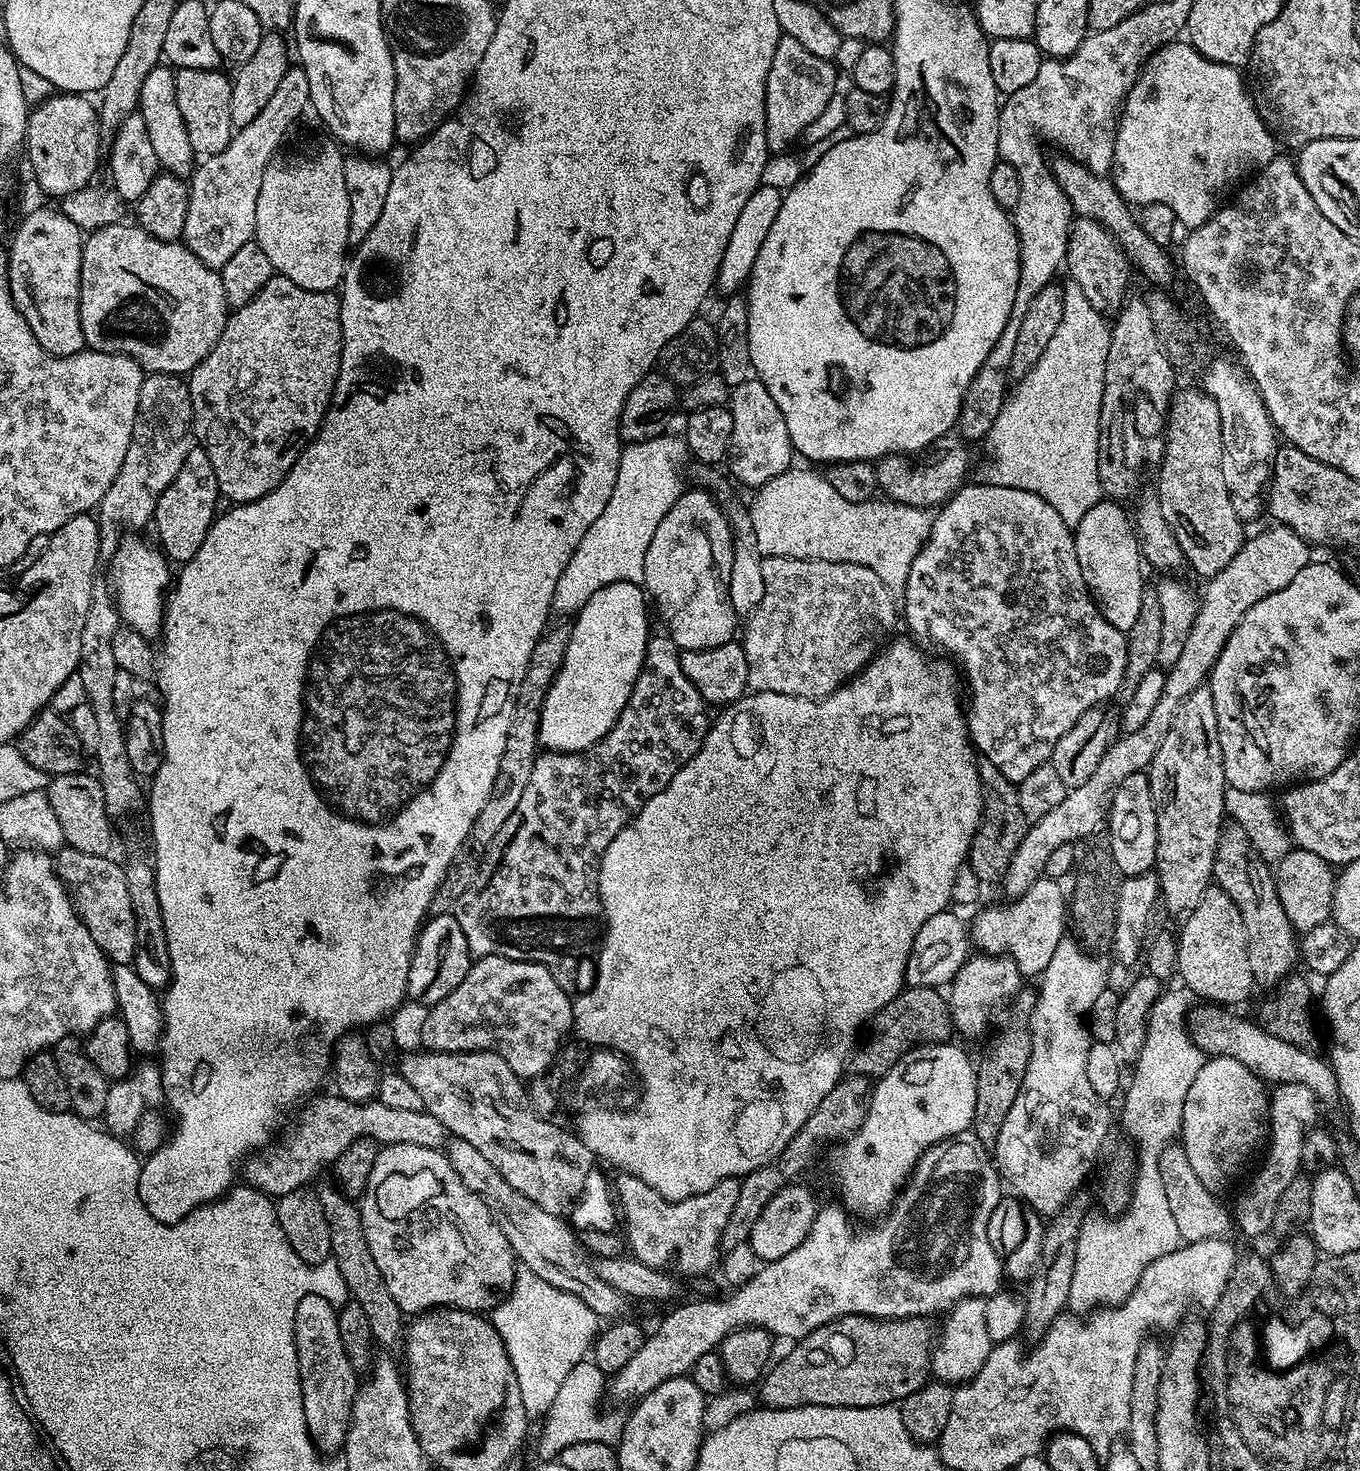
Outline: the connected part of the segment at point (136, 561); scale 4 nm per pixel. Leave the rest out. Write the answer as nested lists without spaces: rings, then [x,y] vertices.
[[[121,539],[116,545],[116,553],[110,558],[110,564],[112,564],[112,584],[110,583],[110,588],[116,597],[116,608],[120,611],[121,621],[145,638],[161,635],[164,626],[164,606],[170,591],[169,561],[163,551],[155,543],[152,544],[147,544],[144,540]]]

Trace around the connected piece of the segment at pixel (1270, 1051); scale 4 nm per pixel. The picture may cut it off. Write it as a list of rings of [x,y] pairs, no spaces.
[[[1200,1006],[1191,1013],[1190,1031],[1192,1040],[1209,1057],[1232,1056],[1242,1066],[1249,1068],[1269,1085],[1277,1084],[1312,1084],[1312,1093],[1321,1105],[1337,1103],[1340,1090],[1332,1065],[1327,1059],[1315,1056],[1308,1048],[1299,1048],[1290,1042],[1282,1042],[1282,1038],[1274,1038],[1257,1023],[1251,1024],[1240,1016],[1231,1016],[1231,1011],[1220,1006]]]

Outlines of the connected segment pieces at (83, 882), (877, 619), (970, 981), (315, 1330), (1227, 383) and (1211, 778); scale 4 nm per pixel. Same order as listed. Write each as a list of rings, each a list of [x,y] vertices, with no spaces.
[[[64,846],[55,853],[54,863],[57,876],[63,880],[76,905],[76,913],[80,915],[86,930],[90,930],[90,938],[98,942],[112,964],[131,964],[136,949],[134,908],[130,906],[124,864],[112,859],[111,855],[82,854],[82,850]]]
[[[765,556],[760,565],[762,578],[766,581],[766,594],[762,594],[762,602],[758,602],[751,616],[747,617],[745,624],[748,625],[742,628],[748,686],[752,692],[786,694],[797,696],[800,700],[822,700],[861,672],[893,635],[891,632],[896,620],[898,624],[898,604],[892,601],[895,600],[893,593],[888,591],[874,570],[857,564],[789,556]]]
[[[987,954],[969,955],[950,983],[947,993],[948,1008],[952,1011],[952,1022],[957,1033],[964,1036],[980,1036],[988,1028],[992,1015],[1003,1004],[1011,1005],[1017,992],[1022,988],[1022,977],[1018,966],[1007,956]]]
[[[319,1291],[300,1297],[298,1310],[294,1314],[294,1342],[298,1354],[298,1370],[302,1382],[302,1408],[306,1410],[306,1424],[312,1436],[312,1443],[324,1454],[336,1454],[343,1449],[344,1439],[352,1421],[352,1407],[358,1387],[358,1374],[350,1366],[350,1358],[346,1358],[346,1350],[342,1350],[342,1338],[338,1335],[338,1308],[327,1300],[327,1295]]]
[[[1216,360],[1204,376],[1203,391],[1214,398],[1222,418],[1222,478],[1241,522],[1249,522],[1266,508],[1266,489],[1272,479],[1278,433],[1255,387],[1228,360]]]
[[[1205,686],[1194,690],[1194,694],[1190,694],[1180,703],[1178,714],[1174,714],[1174,722],[1170,722],[1170,731],[1167,732],[1166,738],[1162,738],[1162,746],[1158,746],[1158,754],[1154,754],[1147,774],[1156,807],[1158,842],[1154,871],[1160,878],[1162,904],[1172,912],[1187,914],[1196,909],[1198,902],[1202,902],[1213,883],[1216,847],[1220,829],[1226,823],[1226,781],[1222,762],[1222,742],[1218,738],[1218,714],[1214,710],[1214,694],[1211,687]]]

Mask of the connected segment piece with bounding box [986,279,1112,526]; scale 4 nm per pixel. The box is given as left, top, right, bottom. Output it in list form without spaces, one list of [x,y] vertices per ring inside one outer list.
[[[1069,279],[1063,285],[1063,290],[1062,322],[1058,322],[1054,338],[1050,338],[1036,365],[1011,389],[994,426],[988,431],[986,445],[992,461],[988,464],[986,480],[990,484],[1038,494],[1062,516],[1062,522],[1075,526],[1082,522],[1082,514],[1086,514],[1086,510],[1099,504],[1102,499],[1098,478],[1098,434],[1106,354],[1110,350],[1112,330],[1109,321],[1094,310],[1090,302],[1086,302],[1086,294],[1082,294],[1078,282]]]

